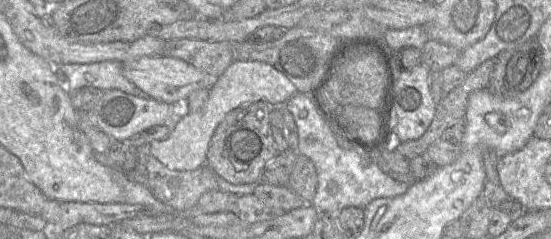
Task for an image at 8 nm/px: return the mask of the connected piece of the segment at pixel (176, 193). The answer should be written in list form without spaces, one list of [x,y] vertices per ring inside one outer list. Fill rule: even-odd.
[[[149,155],[146,169],[147,186],[154,197],[175,212],[194,207],[204,193],[218,189],[215,172],[206,164],[192,171],[176,171]]]

